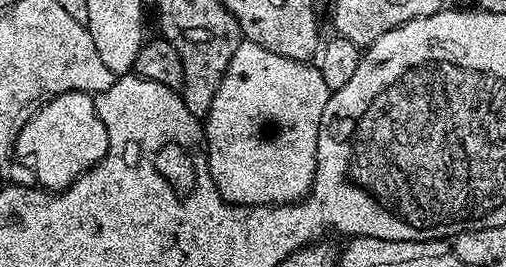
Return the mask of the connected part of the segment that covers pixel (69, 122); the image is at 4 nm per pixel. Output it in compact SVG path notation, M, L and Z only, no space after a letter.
M85 93L54 95L38 109L19 132L16 161L22 162L34 174L36 185L50 192L67 187L107 152L109 130L97 115L94 97Z

